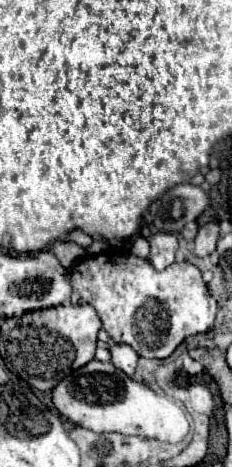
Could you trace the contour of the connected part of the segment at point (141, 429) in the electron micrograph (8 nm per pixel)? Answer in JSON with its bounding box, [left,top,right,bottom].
[51,359,189,443]

